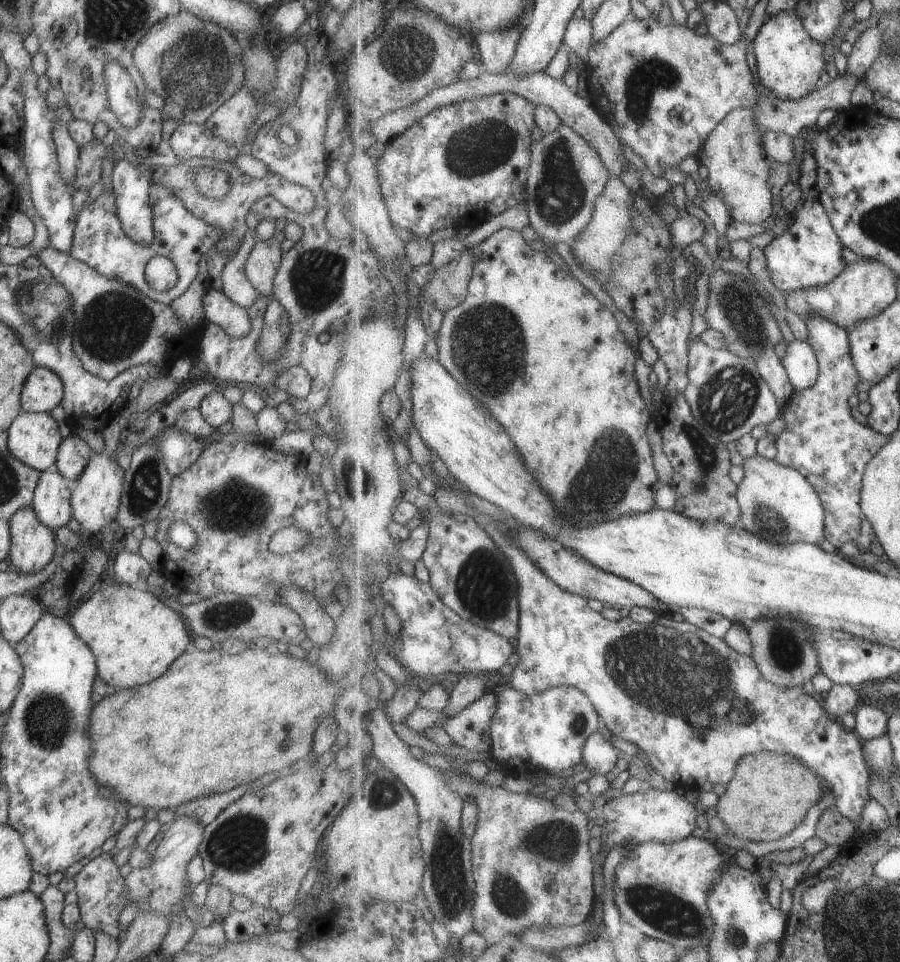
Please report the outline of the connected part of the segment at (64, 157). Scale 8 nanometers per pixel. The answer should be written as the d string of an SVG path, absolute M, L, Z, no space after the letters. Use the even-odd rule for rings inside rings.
M59 118L52 124L51 136L55 145L58 175L70 186L78 163L78 144L68 133L66 124Z

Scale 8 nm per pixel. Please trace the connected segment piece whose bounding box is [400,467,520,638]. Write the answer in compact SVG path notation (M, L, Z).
M401 467L400 473L402 488L406 489L403 498L416 504L425 517L430 518L428 545L422 557L430 572L429 584L444 603L466 621L507 638L517 637L520 634L520 584L503 549L475 518L443 512L435 495L419 490L419 480Z

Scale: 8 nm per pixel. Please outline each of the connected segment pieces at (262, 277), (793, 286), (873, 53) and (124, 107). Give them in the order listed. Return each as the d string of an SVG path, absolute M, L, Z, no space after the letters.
M274 237L254 242L243 265L243 272L251 286L266 297L273 292L273 279L283 256L279 243Z
M811 187L804 192L805 204L792 225L763 248L766 266L776 288L784 294L801 289L812 291L819 285L833 282L847 268L843 260L841 237L833 226L829 213L820 199L820 192Z
M879 22L875 26L865 29L859 34L853 52L847 57L849 71L863 78L877 57L882 54L883 44L884 36Z
M109 61L105 63L103 74L108 105L119 124L126 127L137 125L140 106L136 99L136 88L129 73L125 72L117 61Z

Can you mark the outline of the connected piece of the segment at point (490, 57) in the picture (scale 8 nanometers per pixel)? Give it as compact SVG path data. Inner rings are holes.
M530 3L530 6L526 9L526 14L522 17L522 24L519 27L515 26L513 29L507 29L501 33L483 32L477 34L475 41L477 42L478 50L480 51L482 69L504 74L504 70L510 65L511 59L516 53L518 42L520 41L525 28L527 28L525 16L527 16L527 12L531 10L532 6L533 3Z

